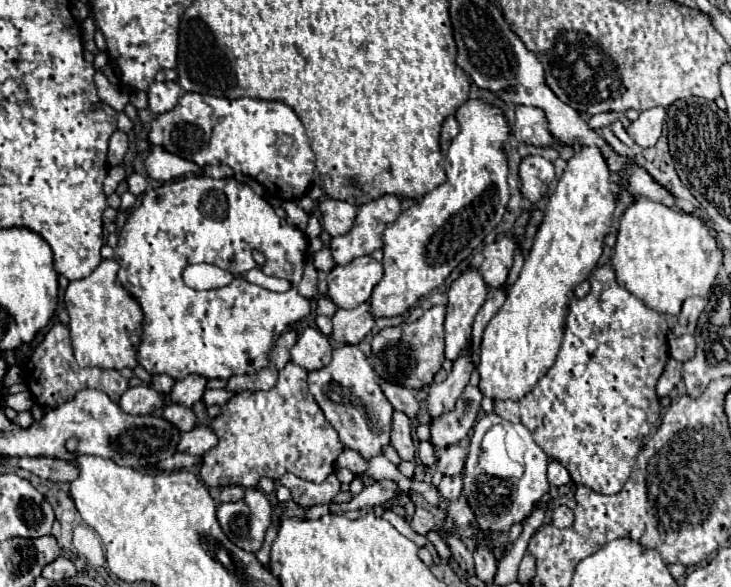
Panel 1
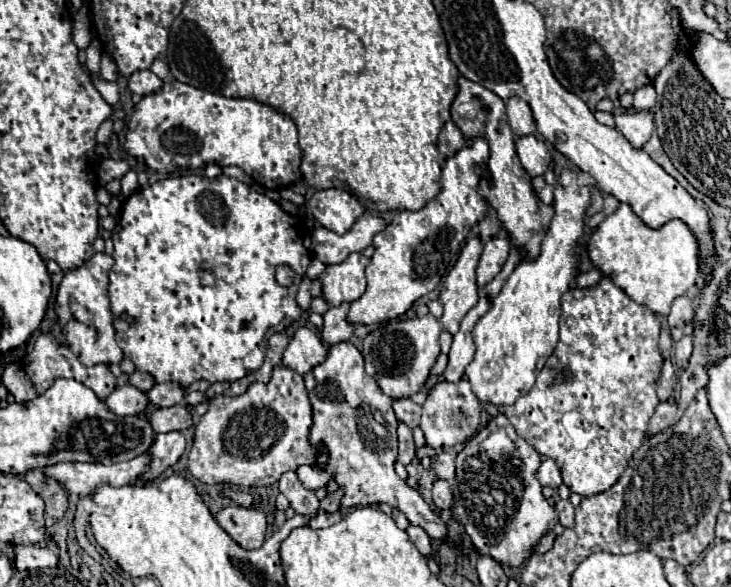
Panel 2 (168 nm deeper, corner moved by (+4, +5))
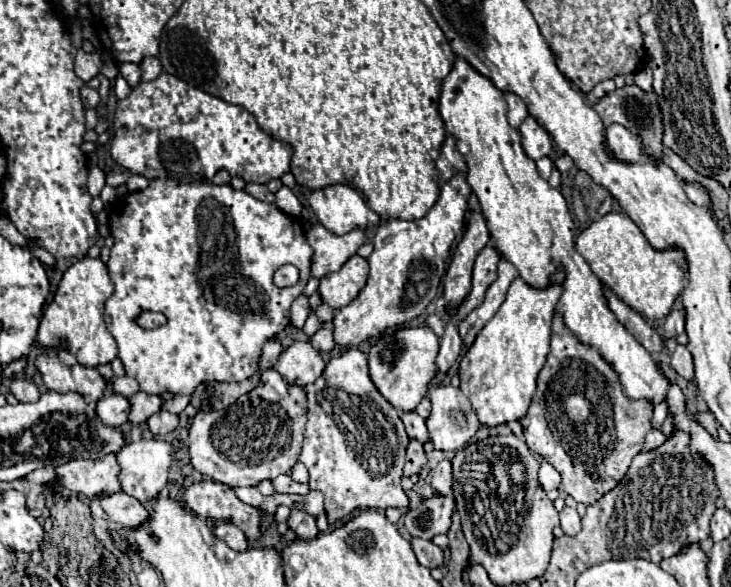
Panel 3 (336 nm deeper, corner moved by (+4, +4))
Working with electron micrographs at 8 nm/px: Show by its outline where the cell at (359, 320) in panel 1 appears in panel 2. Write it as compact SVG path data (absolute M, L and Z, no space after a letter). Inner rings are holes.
M344 302L340 306L332 306L326 314L324 314L324 326L322 326L322 340L326 344L338 344L344 340L350 340L350 336L354 334L354 324L348 322L346 314L348 314L350 304Z

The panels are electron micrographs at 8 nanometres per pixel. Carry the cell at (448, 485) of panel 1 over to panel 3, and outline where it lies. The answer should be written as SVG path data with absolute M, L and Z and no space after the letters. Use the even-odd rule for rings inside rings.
M434 495L404 513L404 527L412 537L432 539L440 533L448 533L452 525L450 521L452 511L454 511L452 497Z

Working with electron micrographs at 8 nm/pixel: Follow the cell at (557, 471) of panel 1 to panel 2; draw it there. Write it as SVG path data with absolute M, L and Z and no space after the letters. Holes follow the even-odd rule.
M544 458L542 466L538 468L538 480L542 486L550 486L550 488L558 488L562 484L562 476L560 476L560 468L552 458Z

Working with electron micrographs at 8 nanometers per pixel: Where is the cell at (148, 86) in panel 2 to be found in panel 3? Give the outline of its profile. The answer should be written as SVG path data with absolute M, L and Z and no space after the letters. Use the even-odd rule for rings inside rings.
M122 63L120 65L120 75L130 83L130 87L140 83L140 67L134 63Z

